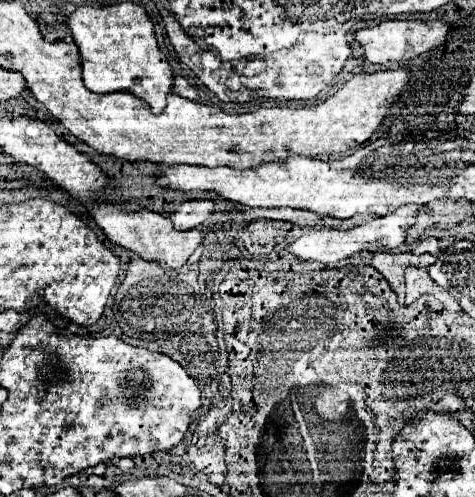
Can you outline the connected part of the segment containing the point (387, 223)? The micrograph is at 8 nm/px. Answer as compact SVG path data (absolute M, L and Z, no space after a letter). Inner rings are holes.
M407 204L407 206L401 206L397 212L393 214L387 214L387 216L381 216L381 218L375 218L367 224L361 224L361 226L355 226L355 228L349 228L349 230L337 230L337 228L309 228L301 238L297 238L291 246L289 246L289 252L293 256L297 256L299 260L305 260L305 262L323 262L323 264L333 264L333 262L339 262L343 258L349 258L351 254L355 252L361 252L361 250L369 250L369 252L375 252L379 248L387 248L387 250L393 250L397 246L401 246L405 242L405 236L407 236L407 228L415 224L415 216L417 216L417 210L421 206L417 204Z

